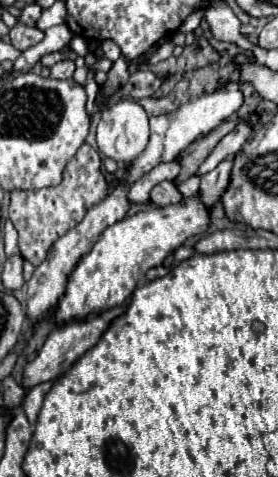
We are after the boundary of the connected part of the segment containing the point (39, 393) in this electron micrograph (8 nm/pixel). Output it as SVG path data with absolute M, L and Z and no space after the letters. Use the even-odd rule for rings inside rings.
M49 380L49 382L45 382L45 384L33 386L33 388L27 392L27 398L25 398L23 408L25 408L25 414L27 414L29 422L31 422L31 426L35 426L37 414L39 414L41 404L43 404L43 398L45 398L45 394L49 392L49 388L51 388L53 384L55 384L55 380Z

